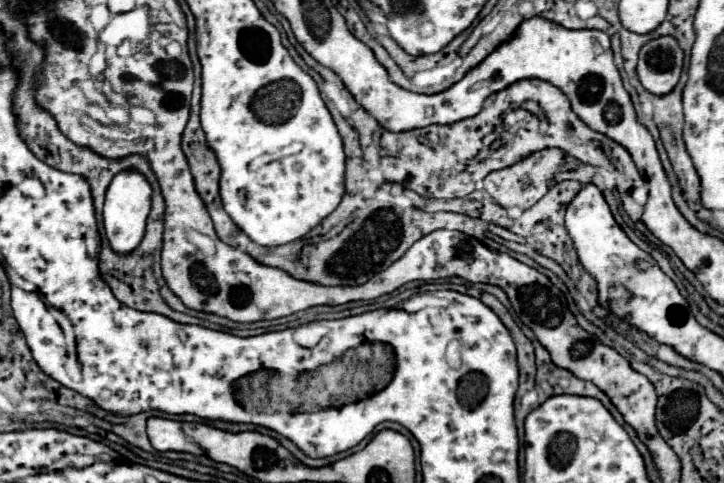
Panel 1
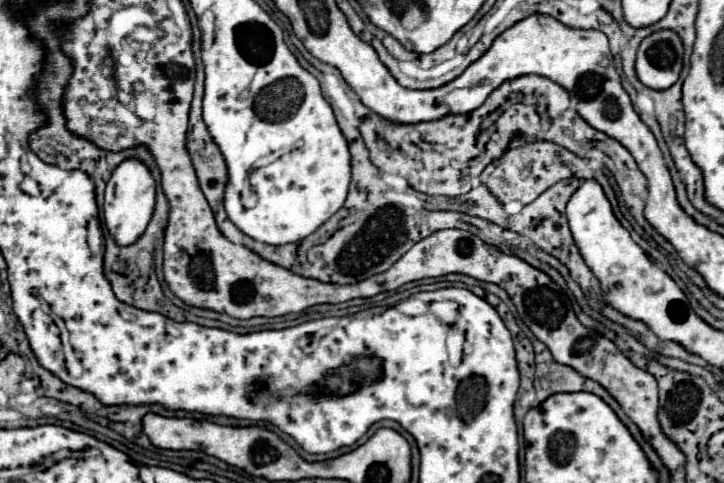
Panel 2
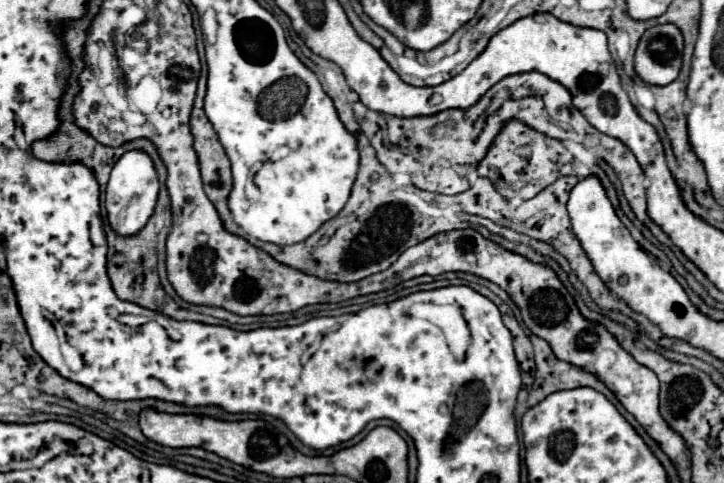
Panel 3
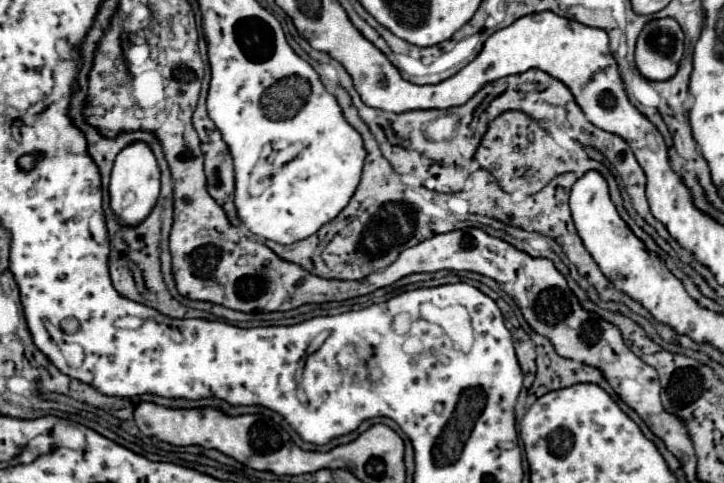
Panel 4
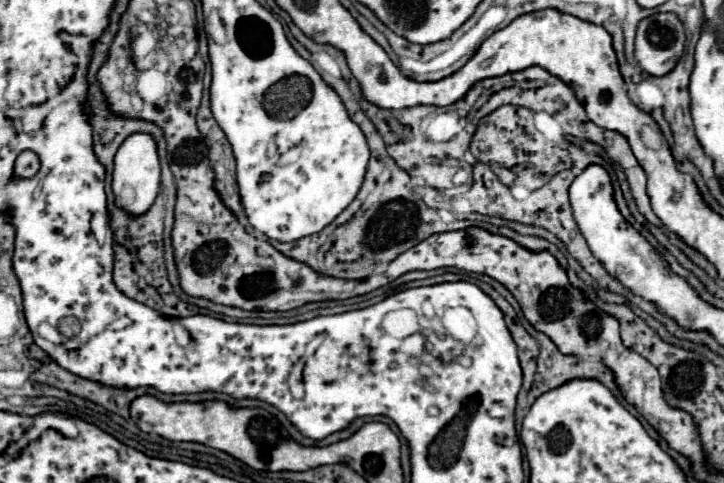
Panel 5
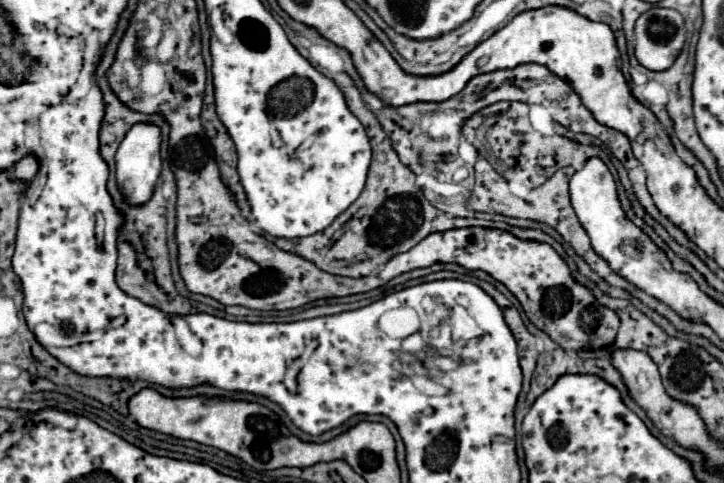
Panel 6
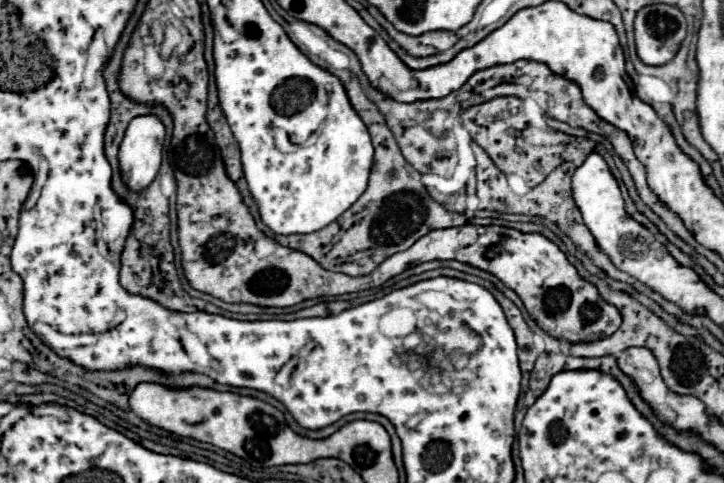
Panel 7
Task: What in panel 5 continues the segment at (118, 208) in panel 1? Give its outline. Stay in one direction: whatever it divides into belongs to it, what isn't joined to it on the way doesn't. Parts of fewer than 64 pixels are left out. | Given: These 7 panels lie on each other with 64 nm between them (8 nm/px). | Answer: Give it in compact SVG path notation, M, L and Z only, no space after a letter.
M130 136L118 148L114 156L114 174L112 174L112 192L114 204L128 212L130 216L142 216L156 200L160 192L160 162L156 154L156 142L152 136Z

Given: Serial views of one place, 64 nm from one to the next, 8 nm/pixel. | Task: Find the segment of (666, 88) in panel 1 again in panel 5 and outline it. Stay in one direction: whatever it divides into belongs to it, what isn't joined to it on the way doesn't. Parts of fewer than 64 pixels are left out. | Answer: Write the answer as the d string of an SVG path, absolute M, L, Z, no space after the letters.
M654 14L638 24L636 60L644 74L666 76L684 52L684 28L676 14Z

